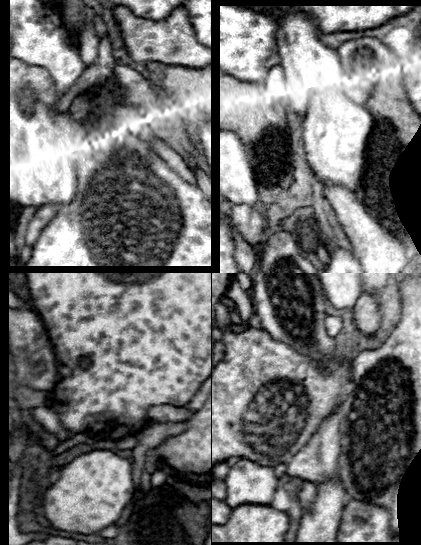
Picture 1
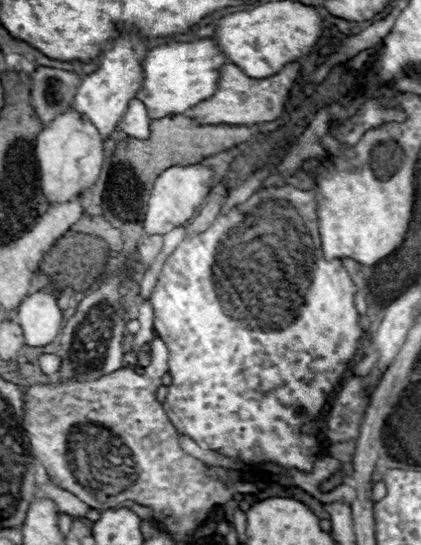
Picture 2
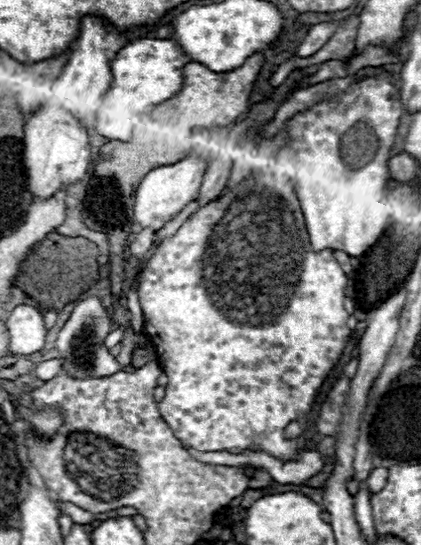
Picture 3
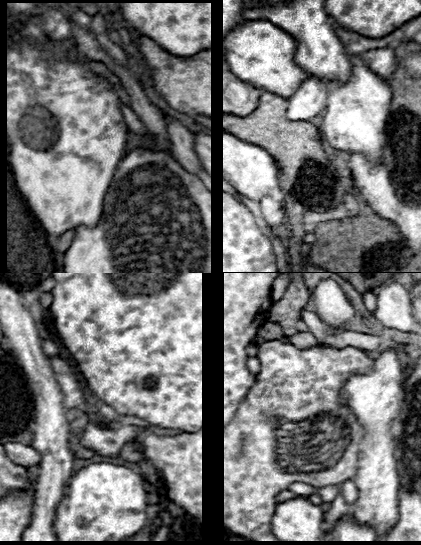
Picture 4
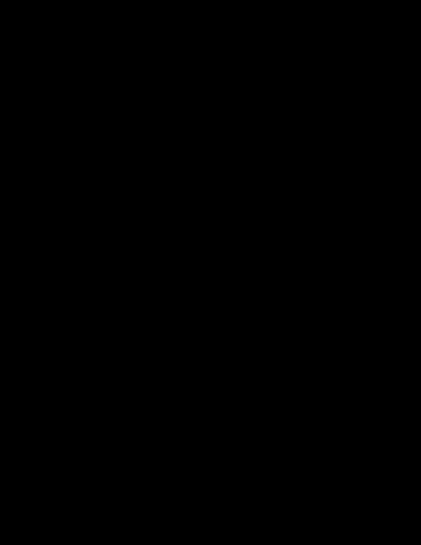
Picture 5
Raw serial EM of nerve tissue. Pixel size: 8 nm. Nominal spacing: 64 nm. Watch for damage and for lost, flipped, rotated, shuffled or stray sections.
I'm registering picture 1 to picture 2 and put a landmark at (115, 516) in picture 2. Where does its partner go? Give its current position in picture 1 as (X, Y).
(254, 473)

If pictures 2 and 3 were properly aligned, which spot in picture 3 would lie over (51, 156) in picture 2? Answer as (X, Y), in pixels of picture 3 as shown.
(36, 163)

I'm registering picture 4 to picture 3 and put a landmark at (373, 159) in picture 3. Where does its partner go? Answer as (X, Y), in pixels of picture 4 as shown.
(25, 144)

